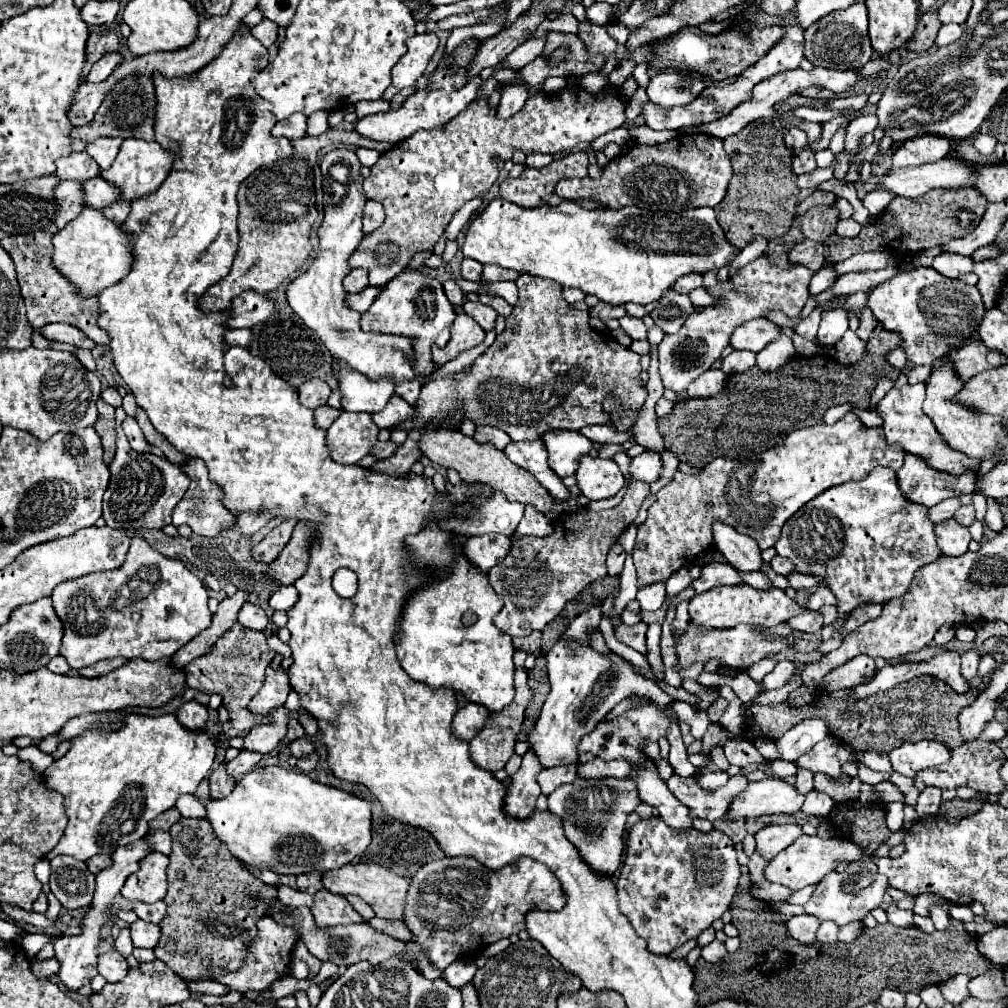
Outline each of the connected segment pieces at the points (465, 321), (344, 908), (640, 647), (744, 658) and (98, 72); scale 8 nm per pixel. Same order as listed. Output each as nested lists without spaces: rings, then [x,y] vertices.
[[[458,314],[454,324],[452,324],[452,338],[444,348],[436,348],[434,346],[434,362],[436,366],[444,366],[446,362],[450,362],[450,358],[456,358],[460,352],[470,350],[474,346],[478,346],[484,340],[486,332],[466,314]]]
[[[318,890],[314,894],[312,914],[318,926],[340,926],[340,924],[352,924],[362,922],[360,914],[350,906],[350,902],[344,896],[334,896],[328,890]]]
[[[638,622],[636,626],[626,626],[626,624],[620,624],[618,628],[614,628],[614,632],[616,632],[616,638],[620,640],[620,642],[624,642],[626,646],[630,646],[630,648],[634,648],[634,650],[638,650],[640,654],[648,654],[648,648],[646,648],[646,624],[644,622]]]
[[[690,624],[688,632],[684,636],[680,636],[680,638],[676,638],[676,652],[678,652],[678,666],[676,666],[676,670],[692,666],[694,662],[706,664],[710,658],[720,658],[720,666],[742,668],[742,666],[752,666],[758,660],[768,658],[770,654],[776,656],[780,652],[786,652],[788,648],[790,646],[786,644],[784,638],[768,640],[760,632],[760,628],[756,628],[756,626],[742,624],[742,626],[730,628],[730,630],[706,630],[706,628],[700,628],[696,624]]]
[[[110,52],[106,56],[102,56],[90,70],[90,74],[86,76],[86,82],[104,82],[112,72],[114,68],[122,62],[122,56],[118,52]]]

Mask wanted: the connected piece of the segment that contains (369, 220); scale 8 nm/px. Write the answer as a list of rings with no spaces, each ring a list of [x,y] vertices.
[[[368,200],[366,208],[364,208],[364,218],[362,218],[362,224],[364,224],[362,232],[364,234],[374,232],[382,222],[384,222],[384,208],[378,202]]]

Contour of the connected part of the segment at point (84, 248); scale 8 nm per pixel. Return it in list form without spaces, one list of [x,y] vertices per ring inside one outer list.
[[[84,208],[72,222],[66,224],[66,228],[54,232],[52,246],[54,268],[60,270],[60,274],[76,286],[82,298],[98,296],[104,288],[126,276],[132,264],[130,238],[126,236],[126,232],[94,208]]]

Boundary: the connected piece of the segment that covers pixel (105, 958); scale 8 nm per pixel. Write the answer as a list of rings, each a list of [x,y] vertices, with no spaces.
[[[112,950],[112,952],[100,954],[98,972],[100,972],[100,976],[106,978],[106,982],[122,980],[122,976],[126,976],[126,970],[128,970],[128,964],[120,952]]]

